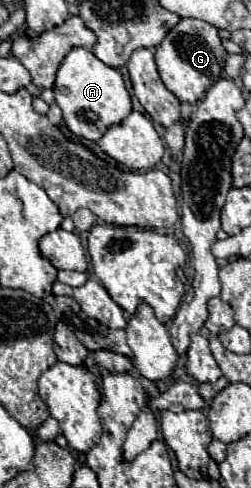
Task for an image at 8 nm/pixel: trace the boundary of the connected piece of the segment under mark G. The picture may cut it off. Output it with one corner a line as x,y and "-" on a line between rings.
181,19
167,37
155,47
155,63
165,87
181,101
195,105
205,91
221,77
227,51
221,45
217,29
199,19

